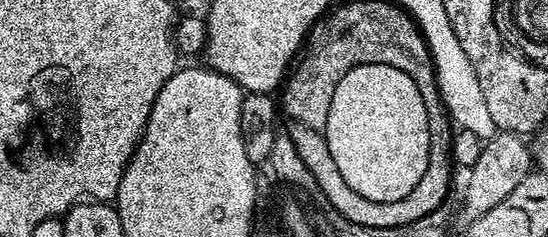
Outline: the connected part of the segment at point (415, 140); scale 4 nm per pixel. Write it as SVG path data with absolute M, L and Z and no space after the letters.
M359 65L342 75L342 83L338 83L332 96L330 115L322 134L339 174L351 189L358 191L362 199L394 203L410 195L410 191L418 187L418 179L426 175L430 143L434 140L434 133L428 125L431 124L426 115L426 103L409 70L398 65Z

